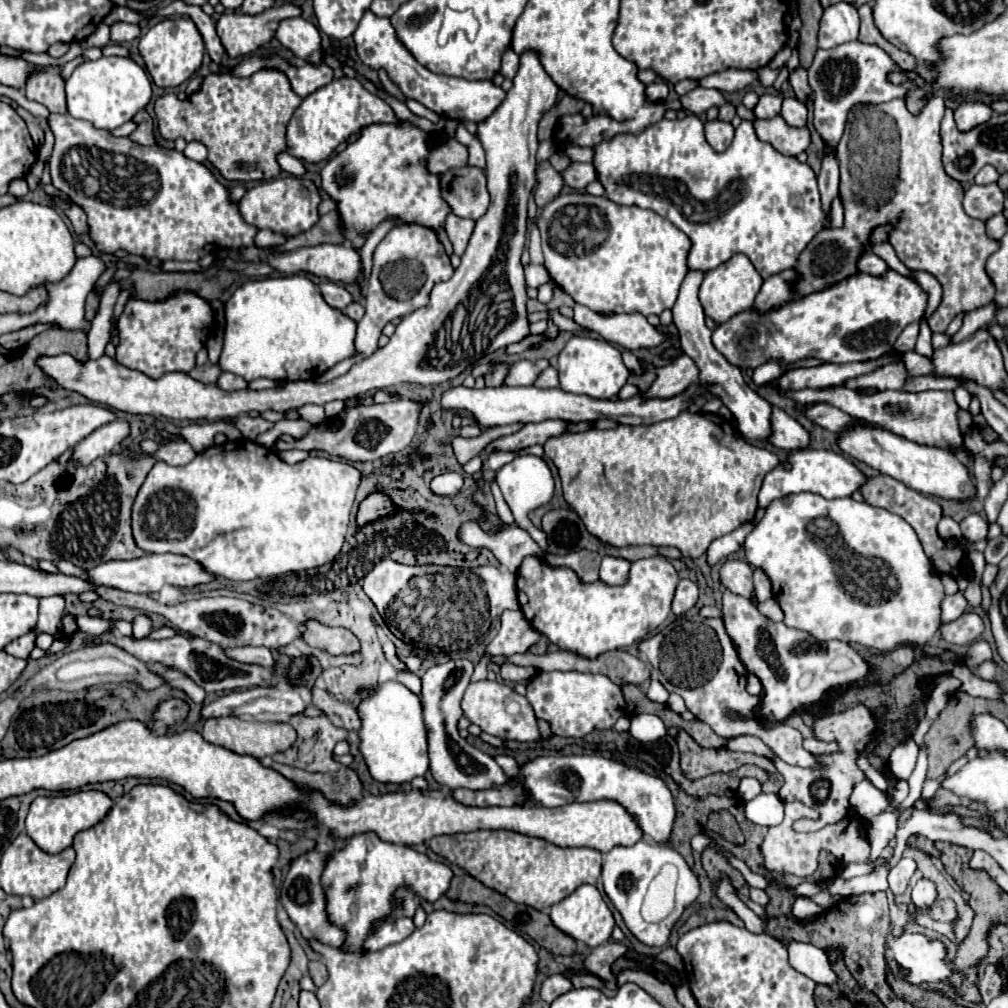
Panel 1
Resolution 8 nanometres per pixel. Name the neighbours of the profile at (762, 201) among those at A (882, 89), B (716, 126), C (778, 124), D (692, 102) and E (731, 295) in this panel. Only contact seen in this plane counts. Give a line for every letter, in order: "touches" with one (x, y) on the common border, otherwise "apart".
A: touches (820, 196)
B: touches (710, 144)
C: touches (769, 143)
D: touches (694, 114)
E: touches (747, 258)

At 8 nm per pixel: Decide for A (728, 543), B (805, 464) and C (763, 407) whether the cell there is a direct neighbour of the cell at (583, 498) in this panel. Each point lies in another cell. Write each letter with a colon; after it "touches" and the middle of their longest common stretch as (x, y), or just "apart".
A: touches (727, 533)
B: touches (763, 479)
C: touches (741, 433)

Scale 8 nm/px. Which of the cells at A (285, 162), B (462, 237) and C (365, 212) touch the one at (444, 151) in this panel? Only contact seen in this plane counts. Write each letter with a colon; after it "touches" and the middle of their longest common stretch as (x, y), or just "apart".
A: apart
B: apart
C: touches (425, 164)

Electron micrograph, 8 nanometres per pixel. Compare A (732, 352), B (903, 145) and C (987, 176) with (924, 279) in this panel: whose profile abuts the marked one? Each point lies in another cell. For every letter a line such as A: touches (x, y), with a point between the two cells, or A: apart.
A: touches (926, 295)
B: touches (939, 284)
C: apart

